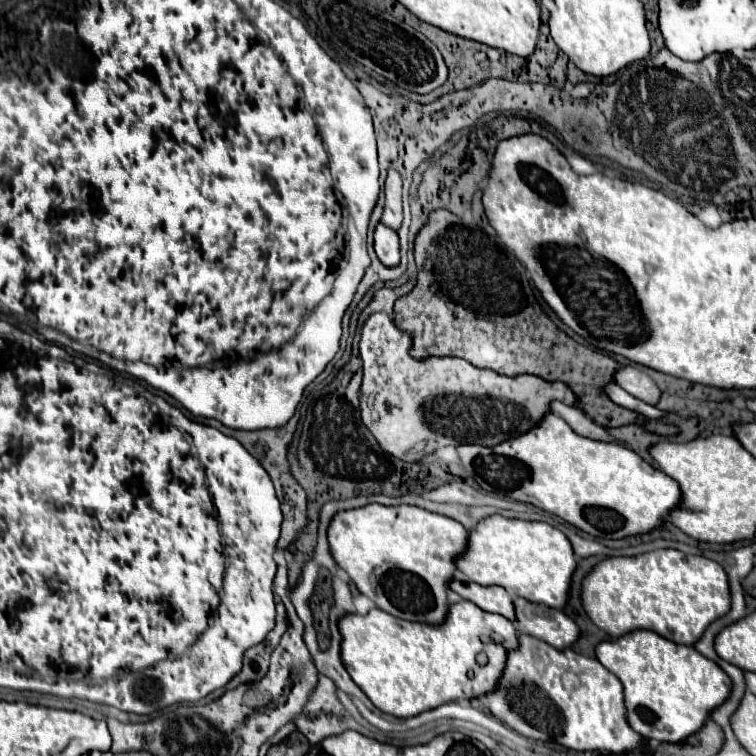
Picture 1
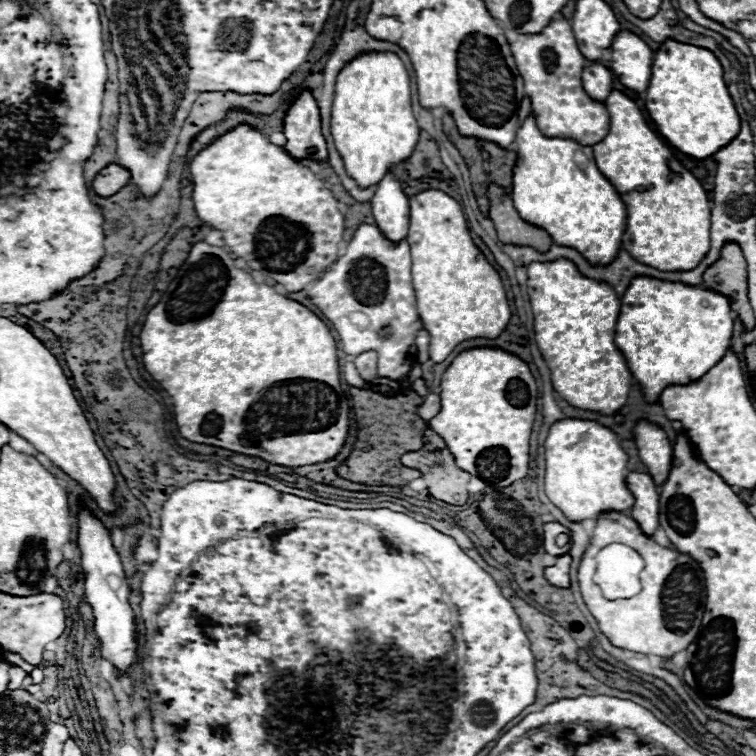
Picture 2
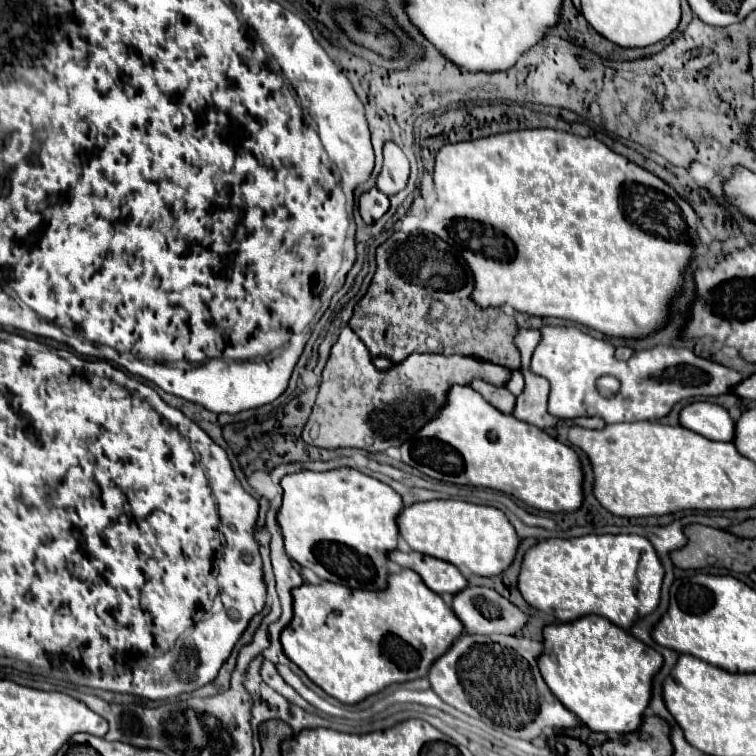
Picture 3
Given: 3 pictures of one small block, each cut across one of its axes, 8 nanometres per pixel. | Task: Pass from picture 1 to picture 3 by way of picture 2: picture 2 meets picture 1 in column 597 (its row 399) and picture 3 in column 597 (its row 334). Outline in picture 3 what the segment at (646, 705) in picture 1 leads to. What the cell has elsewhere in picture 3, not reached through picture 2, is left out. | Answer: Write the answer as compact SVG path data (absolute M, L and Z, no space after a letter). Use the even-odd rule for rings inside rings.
M596 614L566 624L546 626L544 646L538 668L548 688L590 730L628 734L640 728L652 698L652 680L664 664L660 652Z

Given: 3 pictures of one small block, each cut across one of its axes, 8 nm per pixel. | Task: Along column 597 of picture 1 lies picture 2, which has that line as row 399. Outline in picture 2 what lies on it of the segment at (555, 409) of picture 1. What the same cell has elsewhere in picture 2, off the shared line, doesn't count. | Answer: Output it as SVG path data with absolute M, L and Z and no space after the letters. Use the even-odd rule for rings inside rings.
M428 392L424 396L424 402L420 404L420 410L416 410L416 412L420 414L420 418L430 420L438 410L440 410L440 396L436 392Z

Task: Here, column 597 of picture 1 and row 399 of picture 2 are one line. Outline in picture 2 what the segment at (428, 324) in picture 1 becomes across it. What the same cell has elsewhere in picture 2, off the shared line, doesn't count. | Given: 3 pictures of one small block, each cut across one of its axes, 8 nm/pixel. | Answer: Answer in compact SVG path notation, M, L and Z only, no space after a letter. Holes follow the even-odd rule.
M354 386L348 388L348 394L358 436L350 456L342 466L336 468L336 474L350 482L368 486L406 486L414 478L420 478L418 470L400 464L400 454L418 450L422 446L422 432L428 428L428 422L416 414L416 408L424 398L414 392L396 392L394 396L384 396L380 392Z

